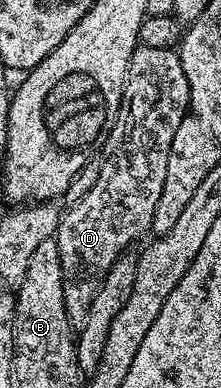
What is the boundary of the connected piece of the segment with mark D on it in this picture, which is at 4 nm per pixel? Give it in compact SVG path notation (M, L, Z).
M138 45L131 57L131 63L127 69L127 79L123 85L123 97L119 99L119 113L115 115L114 123L110 130L107 131L105 145L101 150L103 163L101 164L101 176L97 176L97 184L93 184L93 188L89 188L89 192L85 192L85 196L80 202L74 203L70 207L71 211L64 213L59 220L59 228L55 231L55 243L57 250L61 252L61 272L63 273L63 287L65 288L65 310L72 324L81 324L85 320L85 316L89 312L89 306L93 304L93 296L97 296L99 285L105 280L105 276L119 255L124 253L131 245L151 230L151 221L153 220L153 212L157 208L157 200L161 200L161 184L165 184L165 168L169 168L169 152L173 144L173 136L177 136L177 128L181 124L181 120L187 114L187 105L189 104L189 80L185 78L185 68L181 66L181 60L178 53L171 48L153 48L152 46Z

